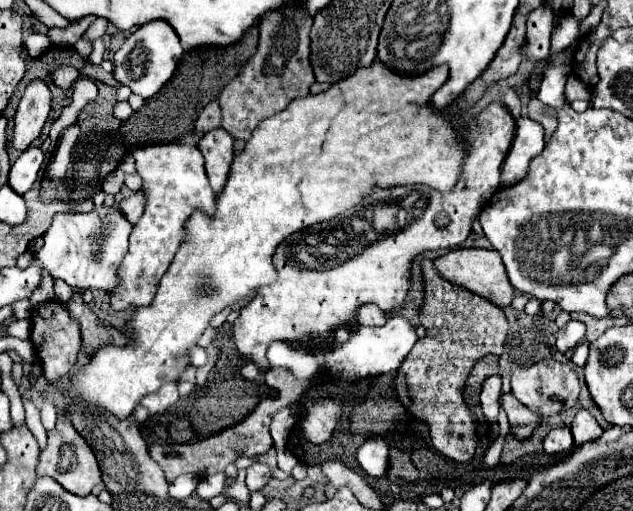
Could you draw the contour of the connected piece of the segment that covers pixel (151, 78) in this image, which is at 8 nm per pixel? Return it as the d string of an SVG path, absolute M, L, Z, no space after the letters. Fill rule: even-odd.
M153 21L153 23L145 23L145 25L141 25L135 33L131 33L127 39L125 39L125 43L121 45L121 49L115 53L115 71L113 71L113 77L119 81L119 85L127 85L135 95L139 95L139 97L143 97L143 99L149 99L149 97L153 97L171 77L173 77L173 73L175 73L175 69L177 69L177 63L181 61L181 57L183 57L183 47L181 47L181 43L179 43L179 39L177 39L177 33L169 27L169 23L165 23L165 21ZM135 47L147 47L147 63L145 63L145 73L139 77L139 79L135 79L133 77L133 71L129 71L129 61L127 61L127 55L135 49Z

